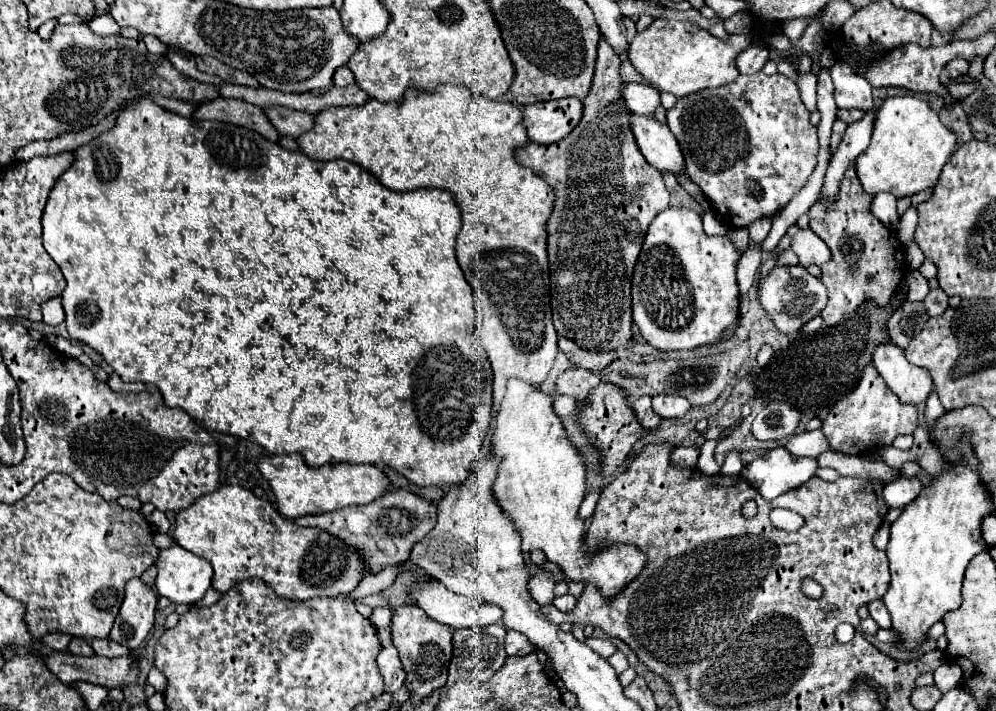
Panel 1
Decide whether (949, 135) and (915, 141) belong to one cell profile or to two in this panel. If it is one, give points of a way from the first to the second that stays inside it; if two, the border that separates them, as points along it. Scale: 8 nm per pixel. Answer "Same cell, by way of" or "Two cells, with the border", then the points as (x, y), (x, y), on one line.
Same cell, by way of (932, 135)

